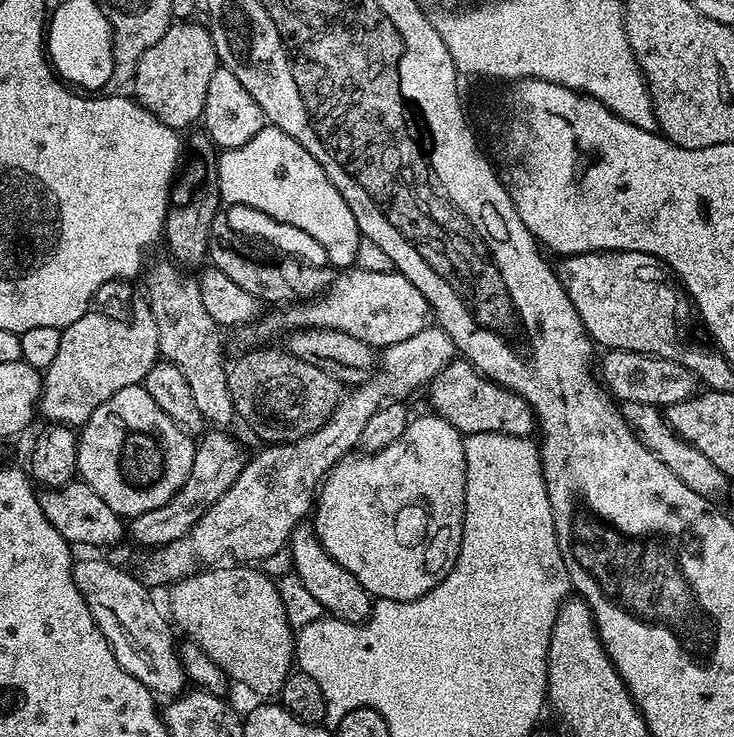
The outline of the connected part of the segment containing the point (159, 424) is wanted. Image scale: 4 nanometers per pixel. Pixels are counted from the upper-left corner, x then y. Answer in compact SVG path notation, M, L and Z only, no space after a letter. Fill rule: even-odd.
M141 385L118 390L79 429L79 479L110 506L121 518L153 512L160 508L184 485L194 462L197 445L146 394Z

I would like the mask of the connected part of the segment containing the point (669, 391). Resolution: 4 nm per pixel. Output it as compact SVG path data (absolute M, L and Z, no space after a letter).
M605 351L598 360L598 376L609 393L620 402L634 401L668 407L674 402L688 400L695 395L698 381L692 372L680 363L657 356L638 354L636 351Z

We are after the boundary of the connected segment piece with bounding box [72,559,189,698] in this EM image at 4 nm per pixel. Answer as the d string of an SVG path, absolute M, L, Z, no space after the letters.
M77 559L72 565L72 577L122 670L138 678L157 697L181 695L189 679L180 661L178 640L172 637L174 628L169 617L160 613L151 594L130 573L104 560Z

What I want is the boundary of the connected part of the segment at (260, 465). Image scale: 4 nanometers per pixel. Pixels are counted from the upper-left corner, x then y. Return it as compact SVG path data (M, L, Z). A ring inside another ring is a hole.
M439 326L423 328L413 337L383 349L378 358L378 374L361 381L350 396L343 395L320 429L292 442L265 445L264 450L248 458L238 478L187 536L164 544L149 555L145 576L172 584L195 575L200 566L214 566L224 558L254 564L260 562L256 560L264 562L279 555L293 529L313 509L316 491L324 477L360 444L362 430L370 417L387 402L406 399L413 388L429 383L455 358L453 340Z

